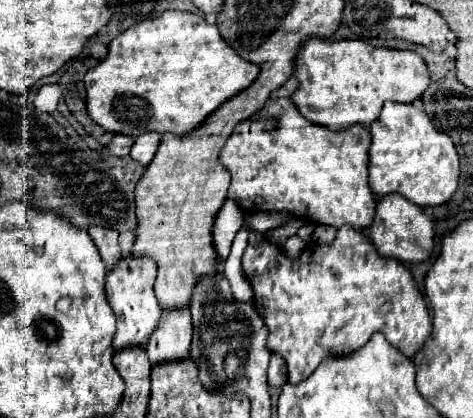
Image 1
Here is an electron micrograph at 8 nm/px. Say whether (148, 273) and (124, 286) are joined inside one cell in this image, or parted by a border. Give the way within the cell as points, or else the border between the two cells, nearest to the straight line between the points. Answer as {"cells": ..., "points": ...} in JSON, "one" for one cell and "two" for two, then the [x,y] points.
{"cells":"one","points":[[138,281]]}

